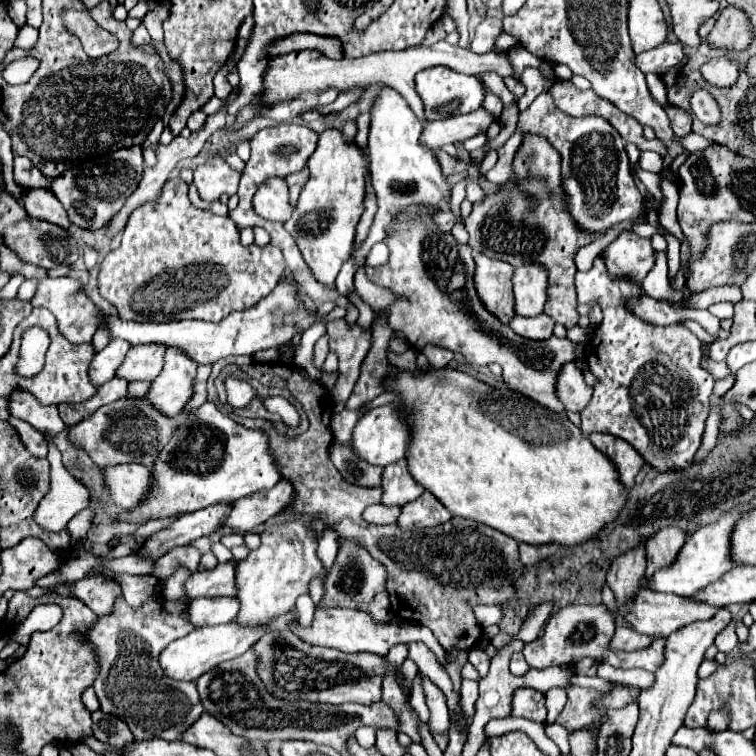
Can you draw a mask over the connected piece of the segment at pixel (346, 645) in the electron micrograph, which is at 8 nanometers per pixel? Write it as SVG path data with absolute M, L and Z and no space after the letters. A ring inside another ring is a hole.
M315 607L315 617L313 617L313 627L301 627L299 621L295 621L291 625L291 631L297 633L303 641L307 641L309 645L319 645L319 647L335 647L339 651L345 651L345 653L359 653L359 651L369 651L369 653L375 653L375 655L387 655L387 651L397 645L397 643L411 643L411 641L423 641L439 659L441 665L445 665L445 649L439 645L439 641L431 635L431 631L419 623L403 623L403 627L399 625L391 625L391 623L373 623L371 621L371 615L369 613L363 613L363 611L353 611L353 609L321 609L321 607Z

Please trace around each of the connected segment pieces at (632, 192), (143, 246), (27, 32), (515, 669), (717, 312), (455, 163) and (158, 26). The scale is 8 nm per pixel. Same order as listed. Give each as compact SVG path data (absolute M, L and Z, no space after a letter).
M543 91L527 111L519 113L515 133L497 147L497 165L485 175L493 183L509 183L519 177L513 171L513 157L523 143L525 135L545 137L561 155L561 187L569 195L567 209L575 219L577 227L591 233L603 233L611 225L625 219L635 219L641 209L641 195L631 179L629 159L621 135L607 123L607 119L591 117L571 117L559 111L553 103L549 91Z
M175 177L175 179L169 179L163 187L163 195L159 197L159 203L147 203L147 207L139 207L137 211L131 213L129 217L129 223L123 231L123 239L121 239L121 245L119 249L111 251L103 263L101 263L101 269L99 269L99 275L97 275L97 281L99 281L99 293L103 297L107 297L109 303L113 303L119 311L119 317L121 319L131 319L131 321L137 321L137 317L143 317L145 321L153 321L153 323L163 323L163 321L171 321L171 319L203 319L203 321L221 321L223 317L227 317L231 311L243 311L243 309L249 309L253 307L255 303L259 303L263 297L267 297L275 285L279 283L283 271L285 271L285 259L281 255L281 251L273 245L265 245L265 247L259 247L259 245L251 245L251 247L243 247L239 243L239 229L235 227L235 223L229 219L229 217L219 217L219 215L213 215L209 211L201 211L197 207L191 205L189 197L187 197L187 183L181 179L181 177Z
M25 25L25 27L19 29L15 45L21 47L21 49L31 49L35 41L37 41L37 29L33 29L31 25Z
M513 653L511 655L511 673L513 675L523 675L523 673L527 673L527 669L529 669L529 665L523 659L523 653Z
M720 302L711 305L708 311L718 319L730 319L734 315L734 304L730 302Z
M437 151L435 157L439 159L439 167L443 167L443 175L455 175L455 173L467 173L467 165L459 159L449 157L445 151Z
M165 4L160 5L154 11L149 11L142 22L154 42L164 41L162 23L169 16L169 6L167 7Z

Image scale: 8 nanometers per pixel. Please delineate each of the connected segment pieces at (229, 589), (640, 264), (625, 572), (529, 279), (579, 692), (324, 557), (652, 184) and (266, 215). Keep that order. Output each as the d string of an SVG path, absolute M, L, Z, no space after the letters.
M235 561L233 563L219 563L211 571L197 571L185 581L185 597L233 597L237 593L235 587Z
M623 233L617 237L609 247L605 247L603 255L607 257L607 269L613 277L643 281L655 265L655 249L651 239L643 239L635 233Z
M639 543L637 547L633 547L631 551L623 553L623 555L617 555L617 559L613 561L611 559L611 567L607 571L607 585L613 589L615 593L615 599L619 603L627 603L631 599L631 595L635 595L641 587L639 587L639 581L641 577L645 575L645 545Z
M519 267L513 273L515 313L523 317L537 317L543 313L547 301L547 271L543 267Z
M571 685L567 689L567 705L559 713L555 723L565 725L569 733L597 727L601 715L595 701L599 699L601 699L601 693L595 689L583 689L583 687Z
M325 531L325 535L319 539L317 555L325 567L325 575L327 575L327 571L331 571L331 563L335 563L335 555L337 555L337 541L335 539L337 539L337 535L333 531Z
M637 169L637 175L639 175L639 179L645 183L647 191L653 193L655 211L659 213L659 207L661 207L661 201L663 201L663 193L661 193L661 175L655 175L655 173L649 173L649 171L643 171L643 169Z
M267 179L267 183L261 183L253 197L253 209L263 219L285 223L291 217L285 179Z

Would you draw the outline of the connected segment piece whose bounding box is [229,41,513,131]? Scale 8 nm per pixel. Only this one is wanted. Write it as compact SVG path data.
M439 41L431 47L415 47L415 49L411 47L411 49L403 49L403 51L379 51L379 53L367 55L367 57L359 57L359 59L339 59L339 63L333 63L333 59L325 57L317 49L293 51L293 53L271 59L271 67L267 67L267 75L263 75L263 87L267 87L267 91L263 95L263 103L259 103L259 107L243 107L243 111L239 111L239 115L235 117L235 123L229 127L229 131L239 131L241 127L245 127L251 119L259 117L259 111L263 111L263 107L271 107L281 101L287 101L287 99L297 99L301 93L323 93L327 89L337 89L339 93L345 93L351 88L363 87L365 89L369 85L393 87L395 91L399 91L405 97L405 101L415 111L415 115L423 123L427 123L423 119L423 103L421 103L419 95L415 95L415 75L419 71L423 71L427 67L435 67L435 65L445 65L449 69L455 69L465 75L475 75L475 77L481 77L485 71L495 71L501 77L509 77L513 73L513 67L511 67L507 55L497 55L495 51L477 55L477 53L465 51L457 45L449 45L447 41Z

